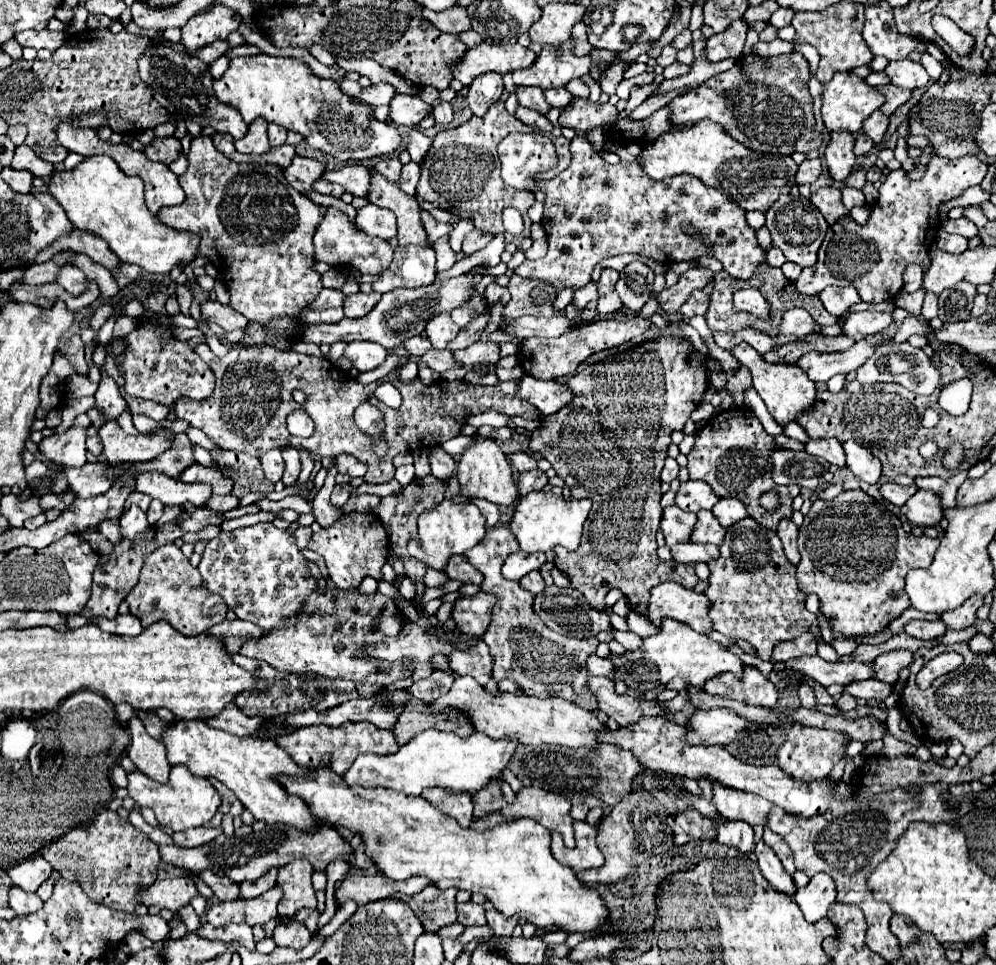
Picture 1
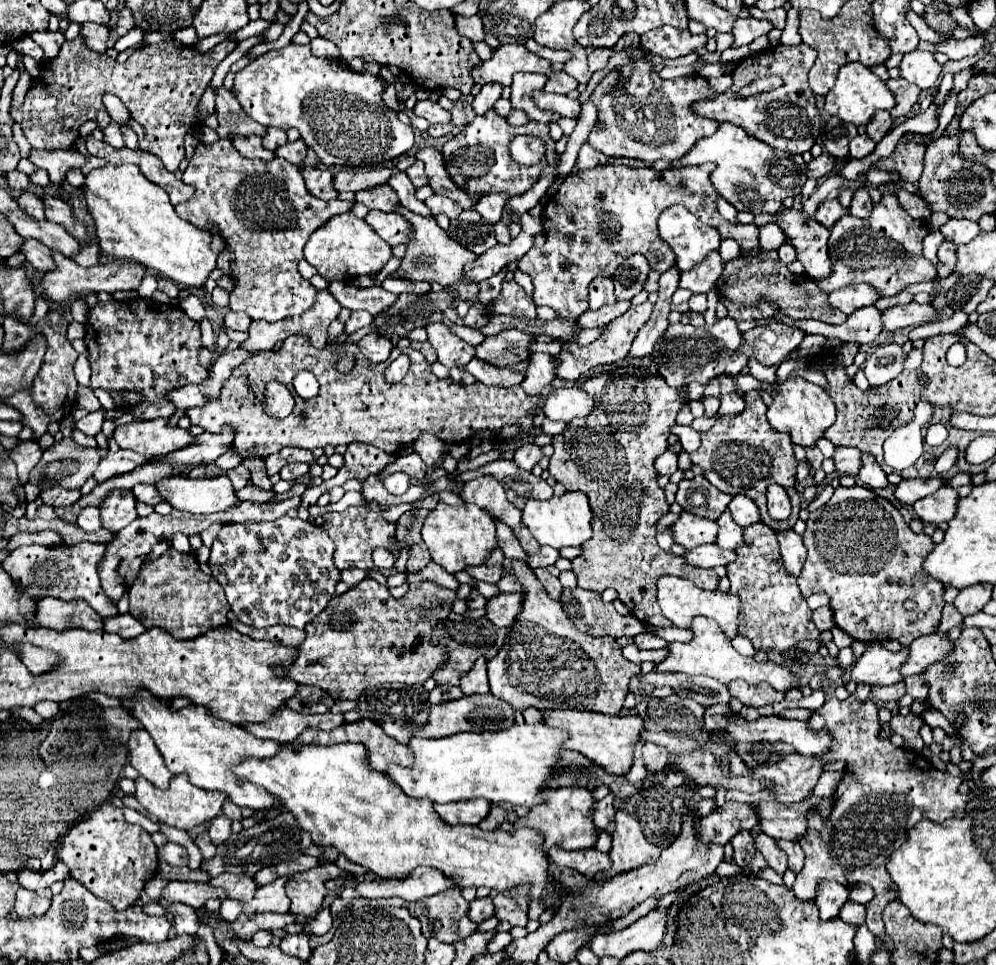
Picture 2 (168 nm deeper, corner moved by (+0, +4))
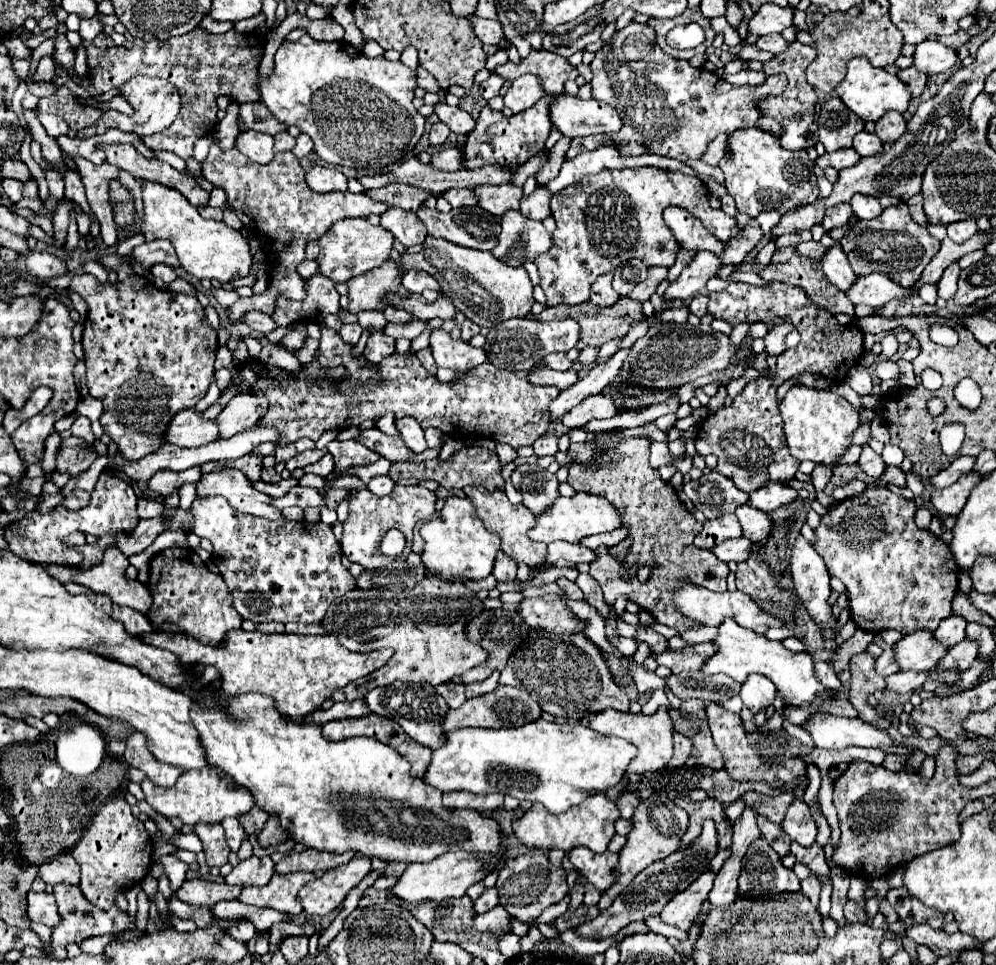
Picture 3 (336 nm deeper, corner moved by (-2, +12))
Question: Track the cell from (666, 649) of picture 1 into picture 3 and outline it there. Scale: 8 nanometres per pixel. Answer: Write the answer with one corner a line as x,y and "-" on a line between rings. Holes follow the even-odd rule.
725,618
719,626
717,638
711,642
715,646
715,654
705,660
701,666
701,672
705,674
727,674
737,682
743,682
747,674
757,672
767,676
781,694
785,694
785,706
801,706
803,702
809,704
815,700
815,694
821,694
823,698
835,696
835,690
827,690
819,684
819,680
813,676
813,660
807,652
791,652
781,642
771,642
765,636
755,634
753,630
741,628
737,622

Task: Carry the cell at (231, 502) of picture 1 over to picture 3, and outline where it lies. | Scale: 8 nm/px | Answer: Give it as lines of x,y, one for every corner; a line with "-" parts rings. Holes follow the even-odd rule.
289,476
287,480
281,480
277,484
269,484
269,482
263,482
263,480
257,480
253,482
253,486
265,494
269,494
271,498
279,498
279,496
285,496
289,492
289,488
293,488
297,484
297,478

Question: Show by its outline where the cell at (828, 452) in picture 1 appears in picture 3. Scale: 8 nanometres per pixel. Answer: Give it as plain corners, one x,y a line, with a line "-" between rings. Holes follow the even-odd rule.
863,444
863,452
861,452
857,464
859,464
859,468
861,468
867,476
873,476
873,478
879,478
881,472
883,472
883,468
885,468
881,456
875,454
867,444

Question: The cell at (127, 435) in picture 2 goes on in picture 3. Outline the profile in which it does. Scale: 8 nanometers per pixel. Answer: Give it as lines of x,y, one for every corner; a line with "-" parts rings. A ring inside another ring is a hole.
189,408
189,410
177,412
171,418
169,428
163,434
163,438
165,438
163,444
197,448
197,446
213,442
217,438
217,434
219,434
219,430
217,430
215,420
205,420
199,412

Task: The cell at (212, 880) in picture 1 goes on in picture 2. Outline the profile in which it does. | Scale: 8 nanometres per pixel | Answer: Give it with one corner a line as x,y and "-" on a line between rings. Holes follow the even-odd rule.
221,874
219,878
211,880
211,886
227,890
229,898
235,898
241,902
249,902
259,888
255,884
255,878
249,874

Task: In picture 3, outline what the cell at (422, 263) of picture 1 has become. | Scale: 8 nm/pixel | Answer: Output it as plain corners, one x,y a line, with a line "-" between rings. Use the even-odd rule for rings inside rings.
409,270
409,272
403,276
403,286
405,286
409,292
423,292
423,290
427,290
427,288
439,290
437,280
435,280
431,274
417,272
417,270

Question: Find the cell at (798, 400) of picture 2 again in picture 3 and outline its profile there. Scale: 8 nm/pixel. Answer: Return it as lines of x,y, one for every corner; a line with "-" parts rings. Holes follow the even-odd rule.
803,384
789,388
787,396
779,404
779,410
785,422
785,436
791,454
795,458
825,462
829,466
833,466
835,458
849,448
849,434
859,426
859,412
845,398
831,390
809,388

